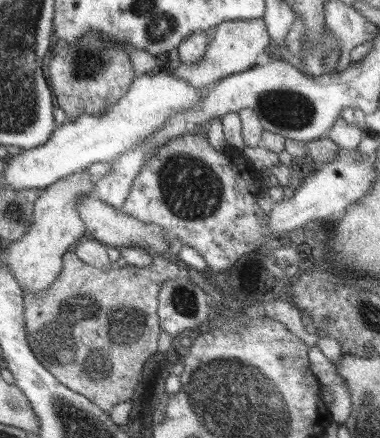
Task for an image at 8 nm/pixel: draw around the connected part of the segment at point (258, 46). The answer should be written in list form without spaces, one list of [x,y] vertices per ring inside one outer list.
[[[261,18],[225,21],[225,24],[217,25],[217,28],[211,32],[205,55],[201,61],[197,61],[193,65],[181,61],[177,68],[170,68],[167,65],[167,70],[163,72],[173,74],[175,78],[183,78],[185,82],[192,83],[199,90],[207,89],[225,76],[231,76],[231,74],[237,74],[237,72],[243,72],[254,67],[263,60],[270,48],[269,44],[271,44],[269,32],[267,32],[265,22]]]

